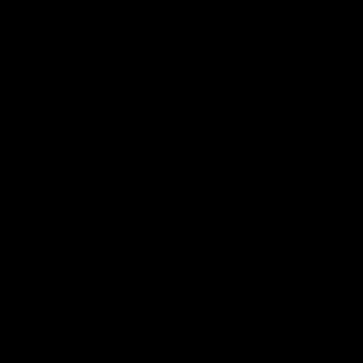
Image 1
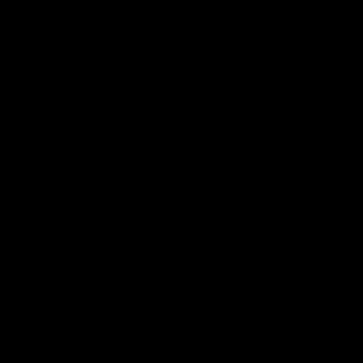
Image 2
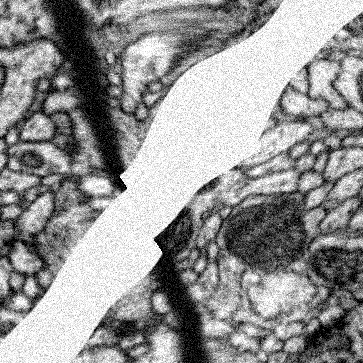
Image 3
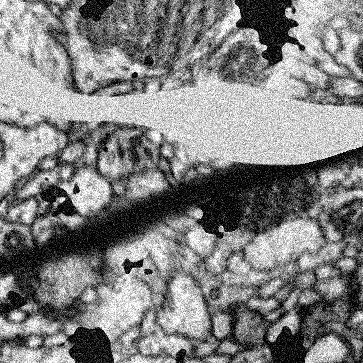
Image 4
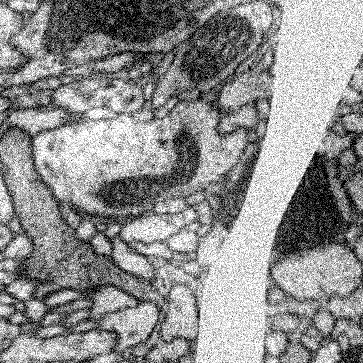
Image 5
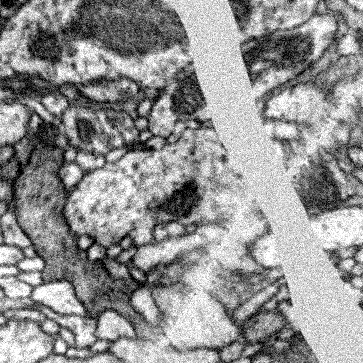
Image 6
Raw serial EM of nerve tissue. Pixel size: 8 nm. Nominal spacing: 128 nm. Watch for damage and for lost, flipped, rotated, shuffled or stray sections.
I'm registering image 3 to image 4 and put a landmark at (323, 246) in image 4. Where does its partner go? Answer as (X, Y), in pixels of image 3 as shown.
(320, 295)

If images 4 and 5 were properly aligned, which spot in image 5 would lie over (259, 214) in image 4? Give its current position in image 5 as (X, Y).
(283, 234)

